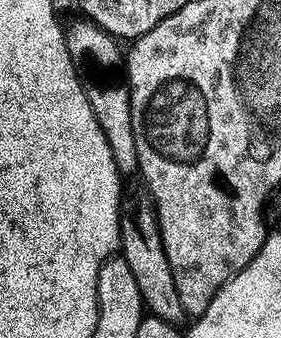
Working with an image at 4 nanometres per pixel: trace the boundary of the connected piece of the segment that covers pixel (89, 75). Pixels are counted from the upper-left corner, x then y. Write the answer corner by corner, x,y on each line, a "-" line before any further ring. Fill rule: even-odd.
86,18
78,19
71,25
68,23
65,28
69,58
89,98
93,118
97,118
97,126
101,126
105,134
105,142
109,142
109,150
113,154
113,162
117,166
120,177
127,178
131,175
134,177
139,170
139,159
137,158
137,138
133,134
131,87
127,84
125,75
124,49
120,41
108,34
101,26

